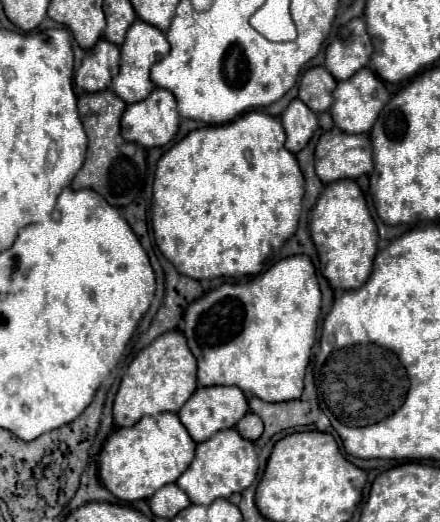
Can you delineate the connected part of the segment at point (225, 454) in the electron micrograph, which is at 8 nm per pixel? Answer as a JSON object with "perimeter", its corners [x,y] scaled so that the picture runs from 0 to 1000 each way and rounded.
{"perimeter":[[[507,822],[475,845],[448,852],[448,868],[430,898],[407,914],[402,929],[443,967],[480,967],[489,956],[525,952],[561,937],[584,914],[584,868],[570,845],[552,841],[539,822]]]}

